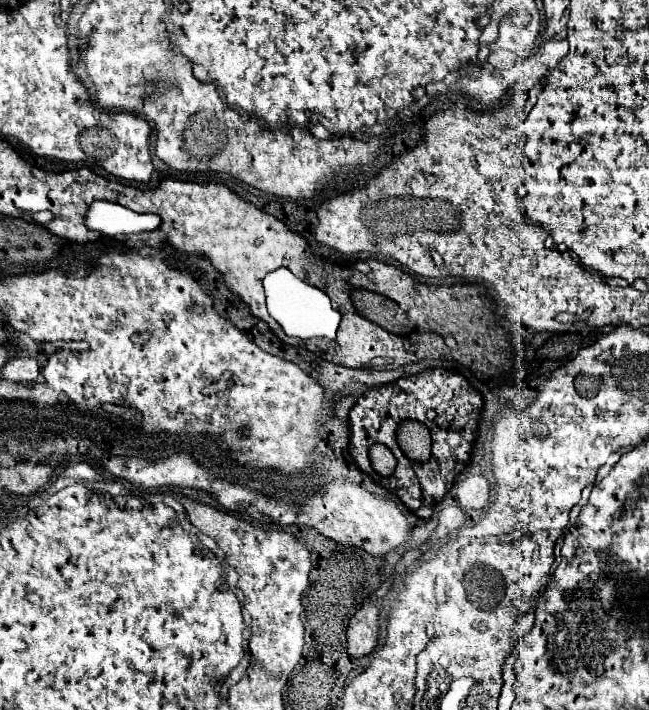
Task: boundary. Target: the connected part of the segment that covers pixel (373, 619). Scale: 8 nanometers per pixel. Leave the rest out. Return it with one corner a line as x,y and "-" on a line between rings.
381,600
377,602
365,602
359,612
351,618
351,624
347,628
347,654
353,658
367,656
375,646
379,638
379,612
381,612

